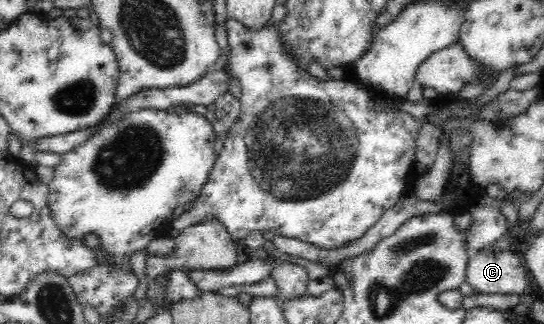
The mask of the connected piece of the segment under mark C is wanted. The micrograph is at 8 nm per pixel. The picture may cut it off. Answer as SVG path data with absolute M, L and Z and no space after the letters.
M513 250L473 251L465 263L465 281L479 293L521 295L526 289L526 270L521 255Z

